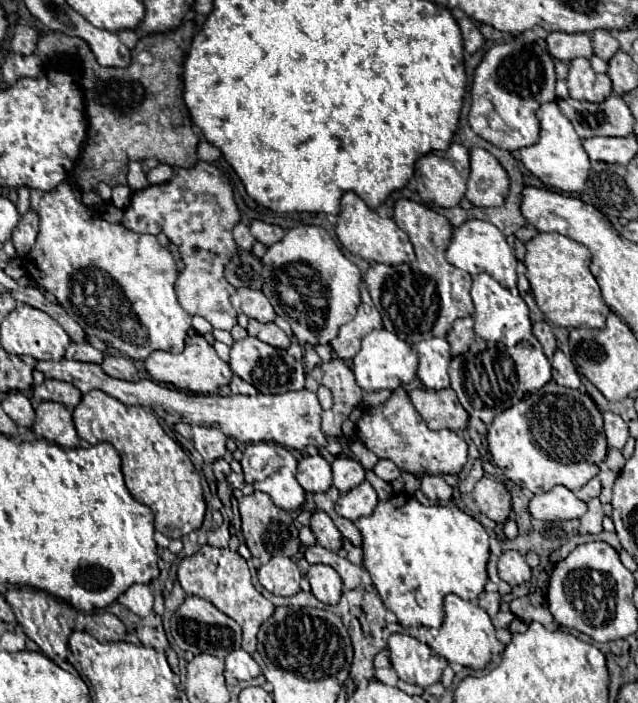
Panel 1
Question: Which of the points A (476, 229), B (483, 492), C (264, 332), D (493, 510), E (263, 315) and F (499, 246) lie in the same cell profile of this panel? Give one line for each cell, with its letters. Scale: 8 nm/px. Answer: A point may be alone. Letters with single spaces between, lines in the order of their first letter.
A F
B D
C
E

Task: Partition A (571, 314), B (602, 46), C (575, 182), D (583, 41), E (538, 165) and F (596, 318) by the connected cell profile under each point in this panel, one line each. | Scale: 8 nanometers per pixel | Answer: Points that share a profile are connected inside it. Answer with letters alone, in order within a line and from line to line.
A F
B
C E
D

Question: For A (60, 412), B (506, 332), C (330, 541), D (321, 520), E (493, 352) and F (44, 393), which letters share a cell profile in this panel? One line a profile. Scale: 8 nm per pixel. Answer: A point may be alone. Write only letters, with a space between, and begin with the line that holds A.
A
B
C D
E
F

